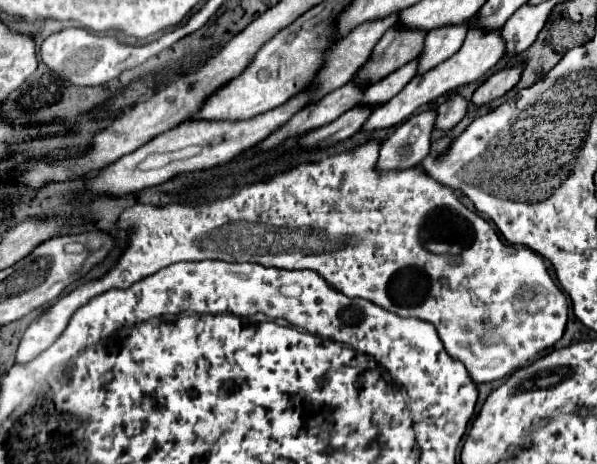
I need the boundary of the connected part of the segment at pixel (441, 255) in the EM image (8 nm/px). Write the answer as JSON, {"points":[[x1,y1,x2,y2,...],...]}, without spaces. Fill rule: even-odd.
{"points":[[368,140,352,150,322,158,320,162,290,166,250,184,234,184,230,196,218,196,212,200,212,204,216,204,216,216,212,208,208,218,202,210,210,204,200,202,174,202,166,206,134,204,126,208,118,218,118,228,128,234,128,246,118,256,116,264,102,278,74,288,34,318,18,346,16,362,30,362,44,352,64,332,72,312,84,306,90,298,110,288,128,288,170,264,200,260,254,262,280,270,312,270,322,274,322,278,340,294,364,298,402,318,426,320,436,326,446,352,466,366,468,376,476,384,504,378,550,350,566,330,568,300,550,278,544,258,526,246,503,244,491,221,468,210,450,186,442,186,430,178,420,164,406,170,378,170,380,146,382,140],[332,202,338,202,340,214,330,212]]}

